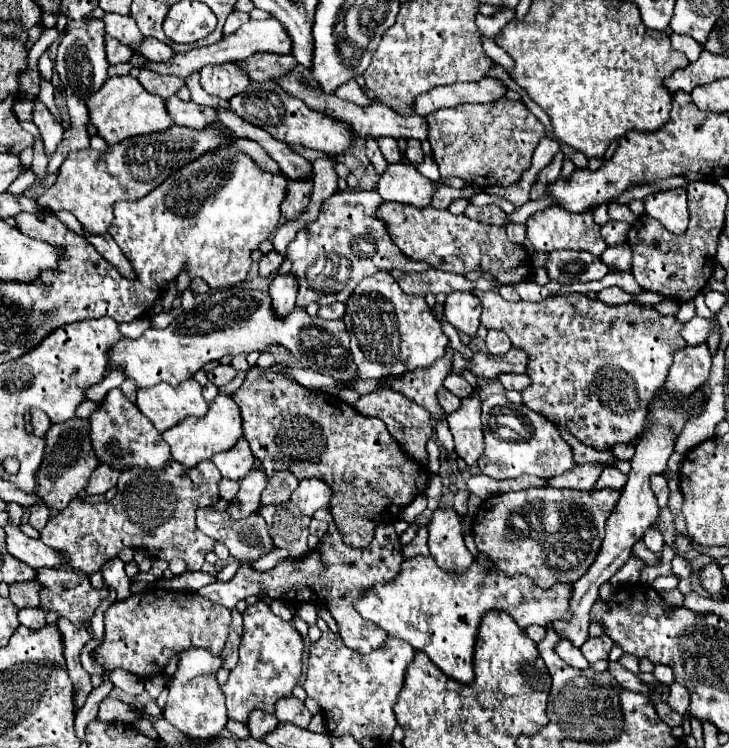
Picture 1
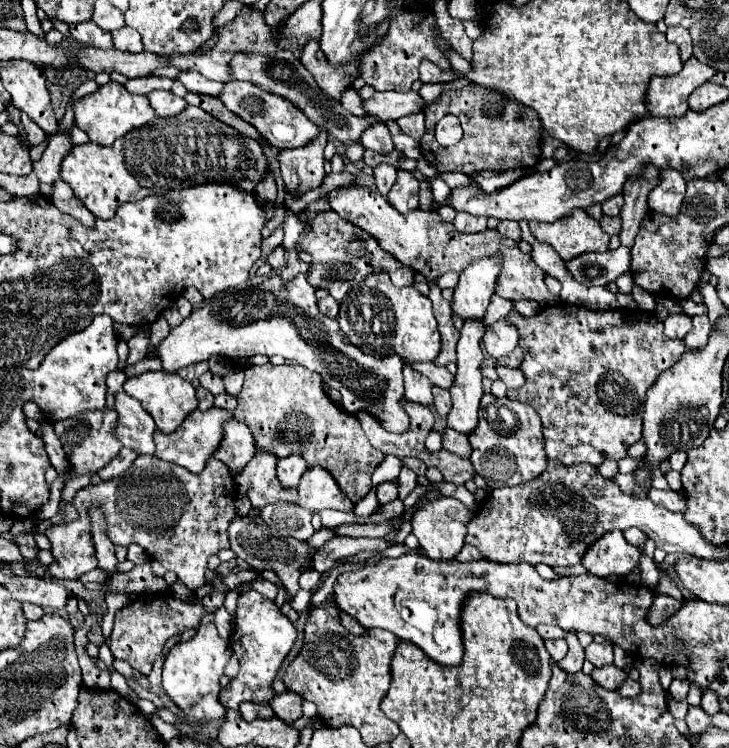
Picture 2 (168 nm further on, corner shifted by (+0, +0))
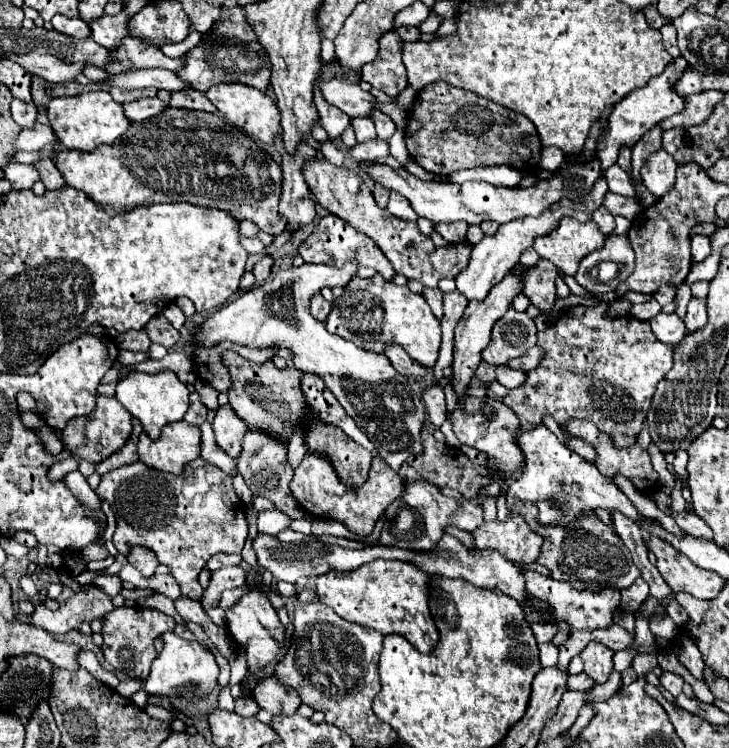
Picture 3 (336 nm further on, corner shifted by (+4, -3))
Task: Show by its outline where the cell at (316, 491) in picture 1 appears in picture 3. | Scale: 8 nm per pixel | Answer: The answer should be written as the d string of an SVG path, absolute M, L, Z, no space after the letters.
M307 453L305 461L301 461L301 465L295 469L295 475L291 481L291 493L307 513L315 517L341 521L357 535L371 535L379 515L395 499L403 497L403 491L405 491L405 483L401 481L401 477L383 459L375 459L375 457L371 463L371 473L365 485L361 485L359 489L347 489L339 481L339 477L335 477L335 469L331 469L329 461L323 457L315 457L313 453Z

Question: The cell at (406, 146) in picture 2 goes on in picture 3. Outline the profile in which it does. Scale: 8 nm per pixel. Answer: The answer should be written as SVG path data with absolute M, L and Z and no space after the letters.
M375 111L375 113L371 115L371 119L373 119L375 127L377 127L377 137L383 139L383 141L389 141L389 139L393 137L393 133L397 131L395 123L391 121L391 117L387 117L387 115L381 113L381 111Z

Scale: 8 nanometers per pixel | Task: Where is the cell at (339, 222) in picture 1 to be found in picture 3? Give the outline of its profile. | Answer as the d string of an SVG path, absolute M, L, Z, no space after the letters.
M325 215L313 229L313 233L301 243L299 255L303 257L305 263L323 263L323 265L333 265L333 267L343 267L347 261L353 261L355 265L363 267L373 267L379 275L383 275L387 281L395 277L395 269L391 267L389 259L379 251L379 247L367 239L363 233L353 229L349 223L341 221L335 215Z

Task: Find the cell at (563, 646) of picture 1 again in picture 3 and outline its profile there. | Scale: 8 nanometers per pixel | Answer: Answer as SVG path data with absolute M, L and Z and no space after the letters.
M541 643L539 645L539 657L541 657L541 665L543 667L553 667L557 665L557 659L559 659L559 647L553 645L553 643Z

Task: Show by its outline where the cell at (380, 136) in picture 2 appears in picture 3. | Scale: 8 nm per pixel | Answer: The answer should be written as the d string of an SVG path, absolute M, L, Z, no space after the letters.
M359 117L359 119L353 119L353 129L355 129L355 137L359 143L363 141L371 141L377 137L375 133L375 125L369 117Z

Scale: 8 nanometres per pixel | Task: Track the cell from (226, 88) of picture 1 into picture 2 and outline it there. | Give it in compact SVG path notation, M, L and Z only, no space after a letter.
M179 72L177 80L189 90L189 92L197 92L197 94L207 94L207 96L217 96L219 90L223 90L223 82L211 82L207 78L203 78L201 74L195 72Z

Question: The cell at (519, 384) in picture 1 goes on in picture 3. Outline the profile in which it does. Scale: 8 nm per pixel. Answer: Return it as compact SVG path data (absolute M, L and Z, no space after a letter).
M499 365L495 373L497 373L497 381L501 385L505 385L507 389L515 389L525 381L525 373L523 371L515 371L515 369L509 369L505 365Z

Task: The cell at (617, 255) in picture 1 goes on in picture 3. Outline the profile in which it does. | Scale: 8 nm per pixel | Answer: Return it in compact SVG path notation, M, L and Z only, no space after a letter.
M653 127L647 135L641 137L641 141L633 147L633 159L631 159L631 179L641 181L639 169L645 165L647 157L661 149L661 127Z

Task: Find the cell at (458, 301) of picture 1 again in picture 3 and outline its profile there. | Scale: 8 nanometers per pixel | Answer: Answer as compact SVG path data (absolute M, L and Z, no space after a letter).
M605 177L599 185L595 185L595 189L583 197L583 201L575 201L579 207L571 207L571 201L561 201L559 205L555 205L555 209L547 209L547 213L543 213L543 217L525 217L525 219L519 219L519 221L509 221L505 225L499 227L499 231L491 237L483 237L475 247L473 247L473 253L471 253L471 261L469 265L455 277L455 283L457 283L457 291L467 297L469 301L483 301L487 297L487 293L491 291L493 285L497 285L509 271L511 267L515 267L519 263L519 255L521 251L525 251L527 247L533 245L533 239L537 235L543 235L543 233L551 233L551 229L555 229L557 221L561 217L573 217L577 221L589 221L591 219L591 213L603 203L603 197L607 193L607 183L605 183Z

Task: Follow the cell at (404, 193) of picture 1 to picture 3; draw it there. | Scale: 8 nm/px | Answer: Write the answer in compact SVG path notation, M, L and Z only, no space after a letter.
M395 191L389 197L387 211L393 213L395 217L399 217L399 219L409 219L409 221L417 219L417 213L411 209L411 203L405 197L401 197L401 193L395 193Z

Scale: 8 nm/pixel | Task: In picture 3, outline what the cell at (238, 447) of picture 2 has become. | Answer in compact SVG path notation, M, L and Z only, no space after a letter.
M229 405L219 407L219 411L215 413L213 433L215 433L217 447L223 449L231 459L237 459L241 453L241 443L247 433L247 427Z

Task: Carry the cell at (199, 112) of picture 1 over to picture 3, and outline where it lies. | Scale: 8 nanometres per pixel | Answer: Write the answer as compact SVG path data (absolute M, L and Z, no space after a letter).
M153 97L153 99L139 99L139 101L131 101L131 103L125 103L123 109L127 113L127 117L131 121L145 121L145 119L151 119L159 113L163 113L169 105L165 101L161 101L159 97Z

